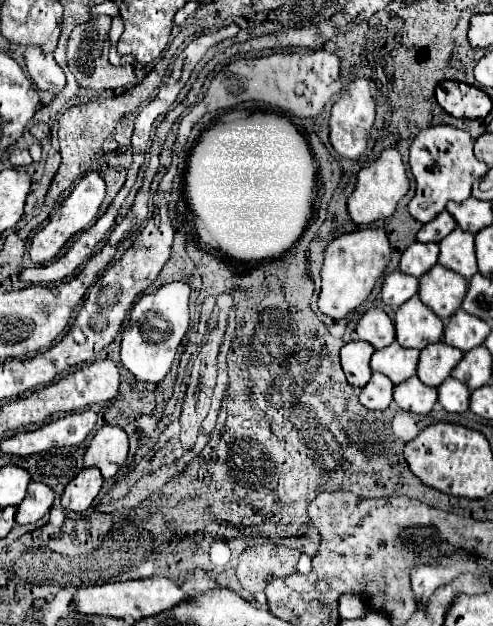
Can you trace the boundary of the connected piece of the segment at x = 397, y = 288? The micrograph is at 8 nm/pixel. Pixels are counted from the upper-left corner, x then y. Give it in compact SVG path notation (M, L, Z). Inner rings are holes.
M391 272L385 276L381 284L381 300L397 310L401 304L405 304L411 296L415 296L419 290L419 280L403 274L403 272Z

